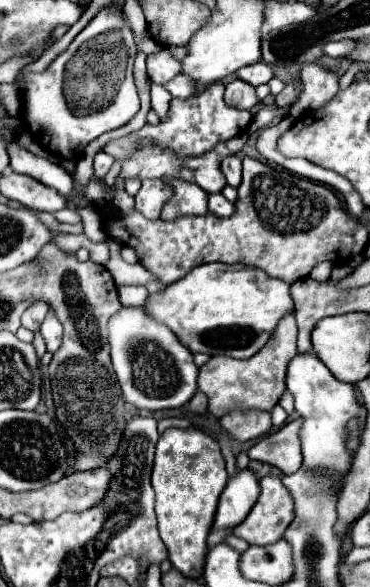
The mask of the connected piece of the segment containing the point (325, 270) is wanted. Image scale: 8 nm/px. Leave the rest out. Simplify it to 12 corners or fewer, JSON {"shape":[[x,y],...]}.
{"shape":[[329,261],[319,263],[311,271],[311,277],[317,281],[327,281],[331,277]]}

